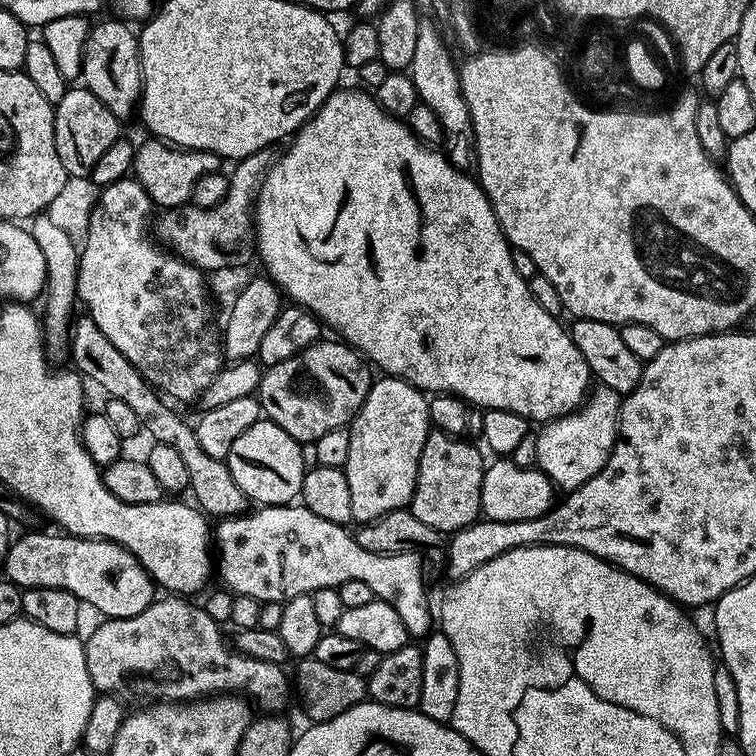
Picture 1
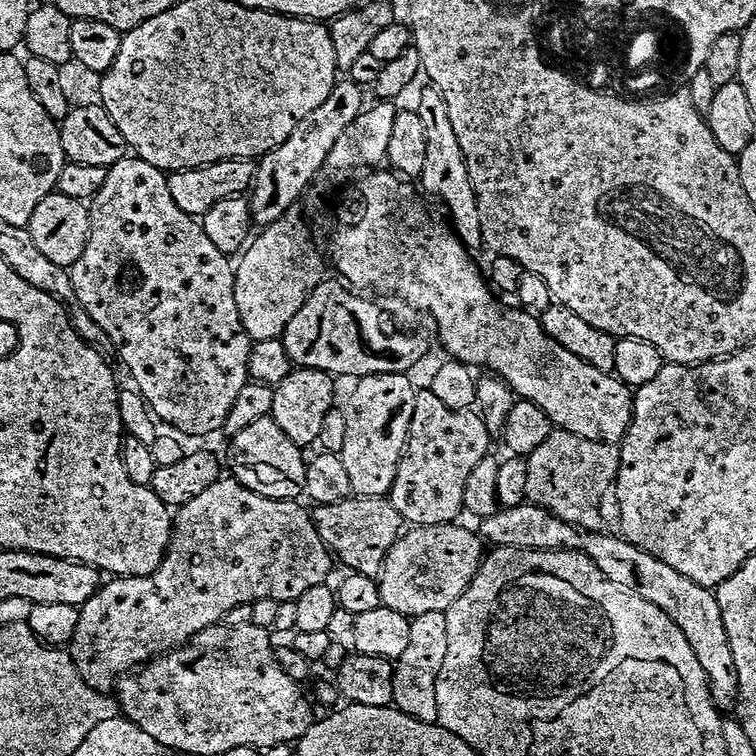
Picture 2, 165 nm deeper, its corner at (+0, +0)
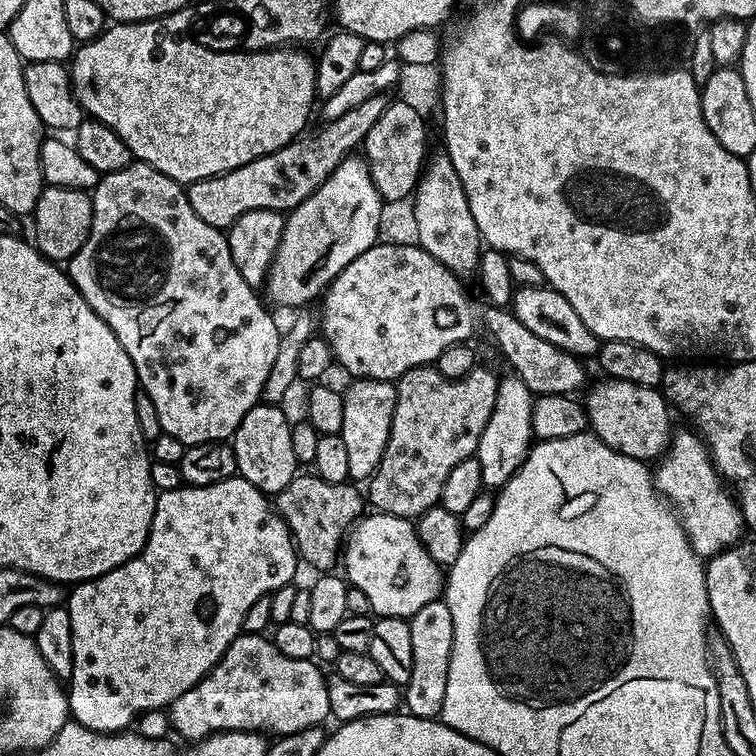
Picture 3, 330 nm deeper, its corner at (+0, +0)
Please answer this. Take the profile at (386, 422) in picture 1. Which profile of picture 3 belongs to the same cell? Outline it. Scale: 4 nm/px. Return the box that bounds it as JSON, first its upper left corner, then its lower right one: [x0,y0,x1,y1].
[338,379,396,482]

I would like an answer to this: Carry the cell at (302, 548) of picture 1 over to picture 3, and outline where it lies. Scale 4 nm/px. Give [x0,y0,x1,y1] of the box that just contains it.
[66,474,298,733]

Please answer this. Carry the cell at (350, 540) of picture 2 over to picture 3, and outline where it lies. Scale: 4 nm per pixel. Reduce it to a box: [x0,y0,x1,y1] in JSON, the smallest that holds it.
[274,474,366,574]

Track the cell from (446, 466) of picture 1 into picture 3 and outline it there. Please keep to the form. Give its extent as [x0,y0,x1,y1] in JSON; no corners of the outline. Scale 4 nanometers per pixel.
[366,366,500,518]

